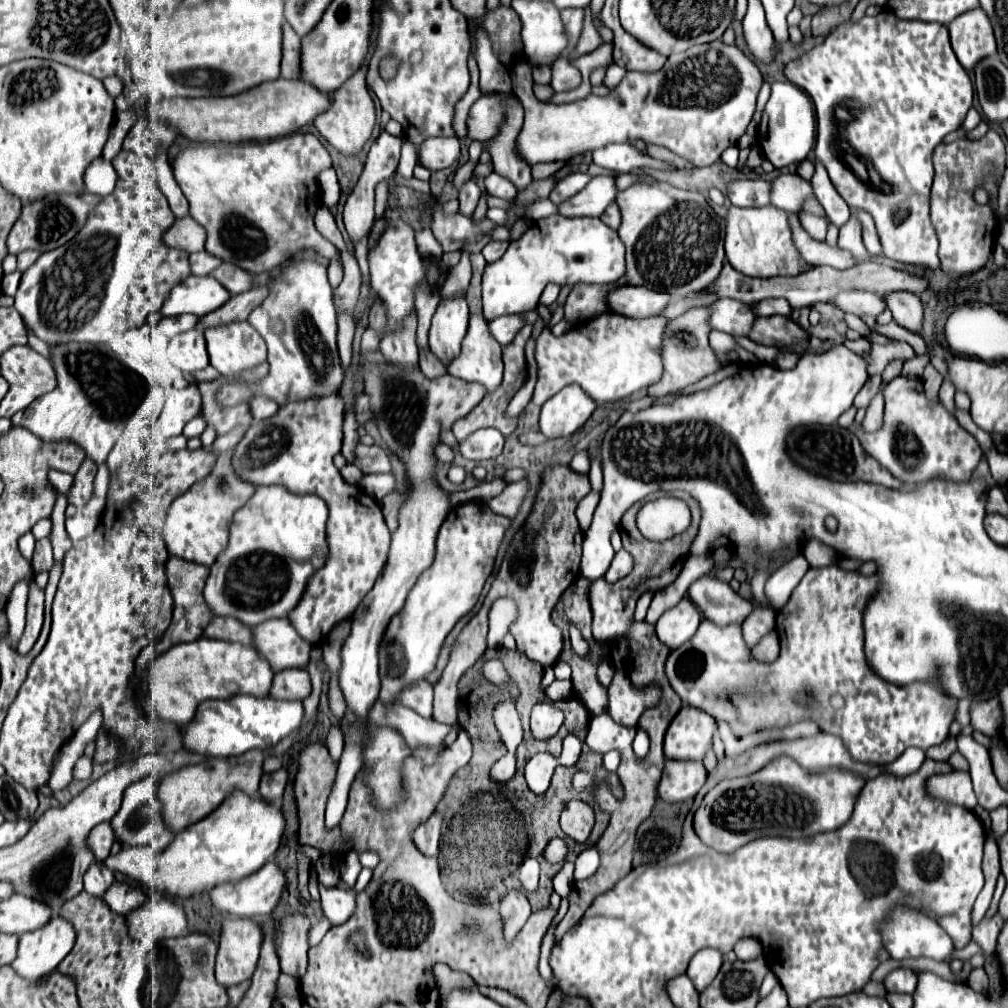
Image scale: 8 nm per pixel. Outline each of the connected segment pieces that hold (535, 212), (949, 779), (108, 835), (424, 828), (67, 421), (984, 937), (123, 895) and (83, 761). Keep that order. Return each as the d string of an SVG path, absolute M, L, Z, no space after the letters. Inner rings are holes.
M539 200L539 202L533 202L531 206L529 206L529 210L525 212L525 218L529 218L529 220L533 220L533 222L537 222L537 220L541 220L541 218L547 218L547 216L551 216L551 214L555 214L557 212L557 206L551 202L551 200Z
M951 772L943 776L933 776L929 780L929 794L943 798L947 802L965 806L969 810L977 806L977 798L975 798L971 778L967 772Z
M101 822L97 824L89 836L87 836L87 848L93 852L95 860L105 860L109 856L109 850L113 846L113 832L109 828L107 822Z
M435 812L425 824L421 824L413 832L413 842L425 856L437 856L439 854L441 824L443 824L443 816L439 812Z
M65 344L65 346L55 346L51 350L51 362L57 372L57 388L53 392L47 392L45 396L37 398L29 408L23 412L17 412L11 422L13 426L23 426L37 434L45 442L75 442L85 450L85 456L91 458L97 466L105 464L107 454L111 452L115 440L123 432L123 424L127 418L137 410L137 406L143 402L147 394L147 382L143 376L127 368L117 354L107 346L107 344Z
M995 914L991 920L983 920L975 930L973 930L973 940L987 952L993 954L995 952L995 944L997 944L997 936L1003 928L1003 918L1001 914Z
M115 882L115 884L105 892L103 900L109 904L109 908L111 908L113 912L127 916L133 908L139 908L139 906L147 900L147 896L145 896L141 890L129 886L127 882Z
M81 756L73 766L73 778L75 780L87 780L91 776L91 766L93 766L93 762L87 756Z

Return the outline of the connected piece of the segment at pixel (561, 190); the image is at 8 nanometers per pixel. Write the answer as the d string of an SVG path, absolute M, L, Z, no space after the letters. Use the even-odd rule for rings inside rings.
M569 174L569 176L565 176L565 178L559 180L557 186L553 188L553 192L551 192L551 200L559 204L559 202L571 198L571 196L577 194L589 180L591 180L589 174ZM555 192L557 192L557 198L555 198Z

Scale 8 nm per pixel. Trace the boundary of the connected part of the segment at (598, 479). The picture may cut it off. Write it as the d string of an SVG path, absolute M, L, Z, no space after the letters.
M595 458L590 466L588 472L588 477L590 479L591 486L593 490L601 490L603 486L603 470L601 470L601 458Z

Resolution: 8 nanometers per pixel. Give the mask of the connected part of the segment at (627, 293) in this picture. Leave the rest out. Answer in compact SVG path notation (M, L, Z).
M619 286L607 294L611 312L627 318L657 316L669 302L669 294L655 292L645 286Z

